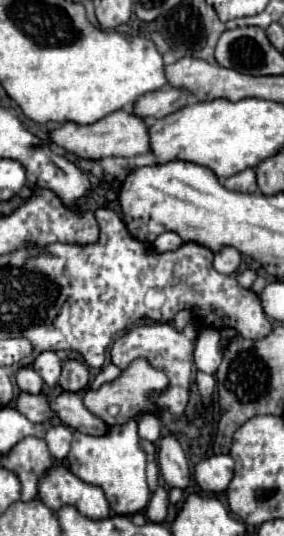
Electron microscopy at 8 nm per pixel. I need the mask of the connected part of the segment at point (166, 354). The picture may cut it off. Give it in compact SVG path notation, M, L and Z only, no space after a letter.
M155 323L155 325L141 325L131 331L127 331L123 337L119 337L113 347L111 347L111 363L117 365L121 371L125 371L137 357L147 359L155 369L161 369L169 385L161 393L151 393L149 399L175 415L181 415L187 407L189 401L189 385L191 385L191 367L193 367L193 339L197 337L197 327L195 323L189 323L181 333L175 331L173 325L169 323Z

